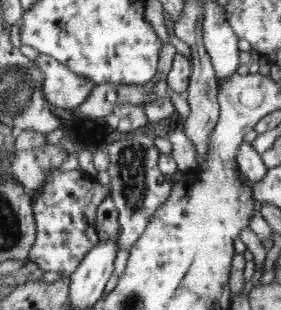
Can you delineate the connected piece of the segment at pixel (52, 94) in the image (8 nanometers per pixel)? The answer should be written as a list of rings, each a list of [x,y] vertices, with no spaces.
[[[31,54],[35,64],[43,73],[42,95],[56,105],[64,109],[78,107],[90,93],[95,84],[89,80],[76,75],[64,64],[46,54]]]

